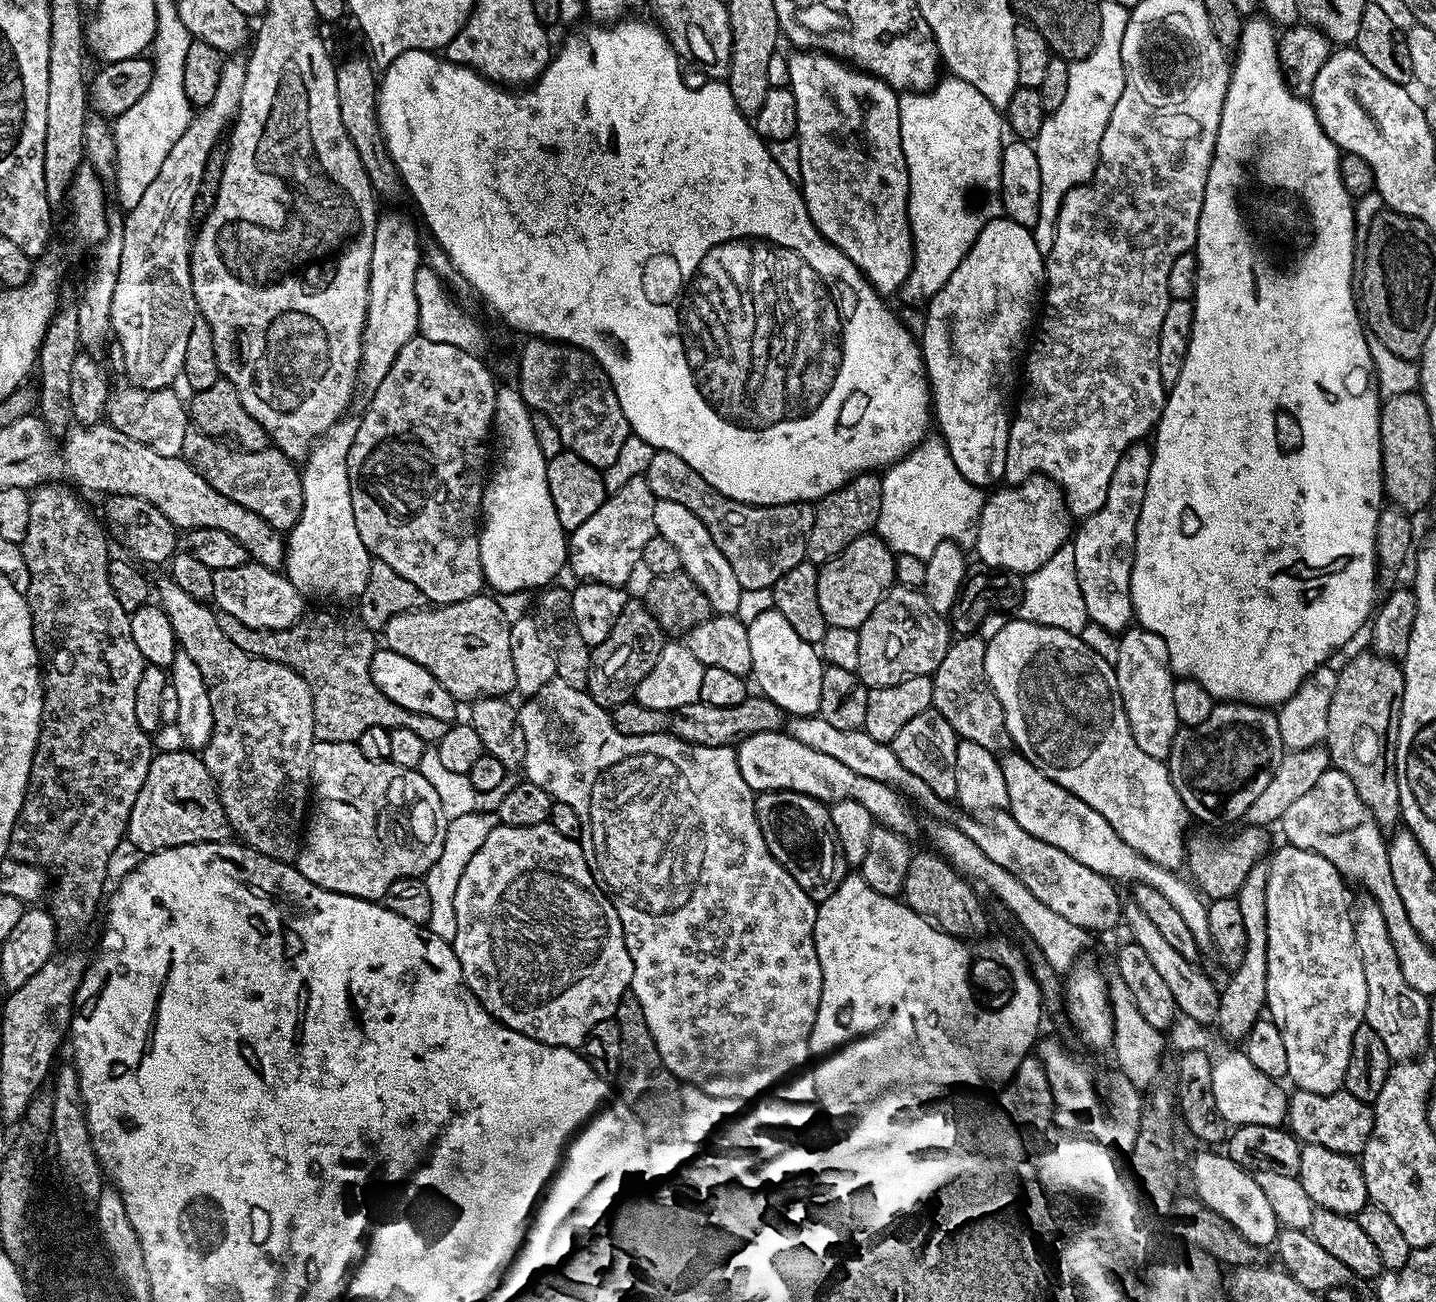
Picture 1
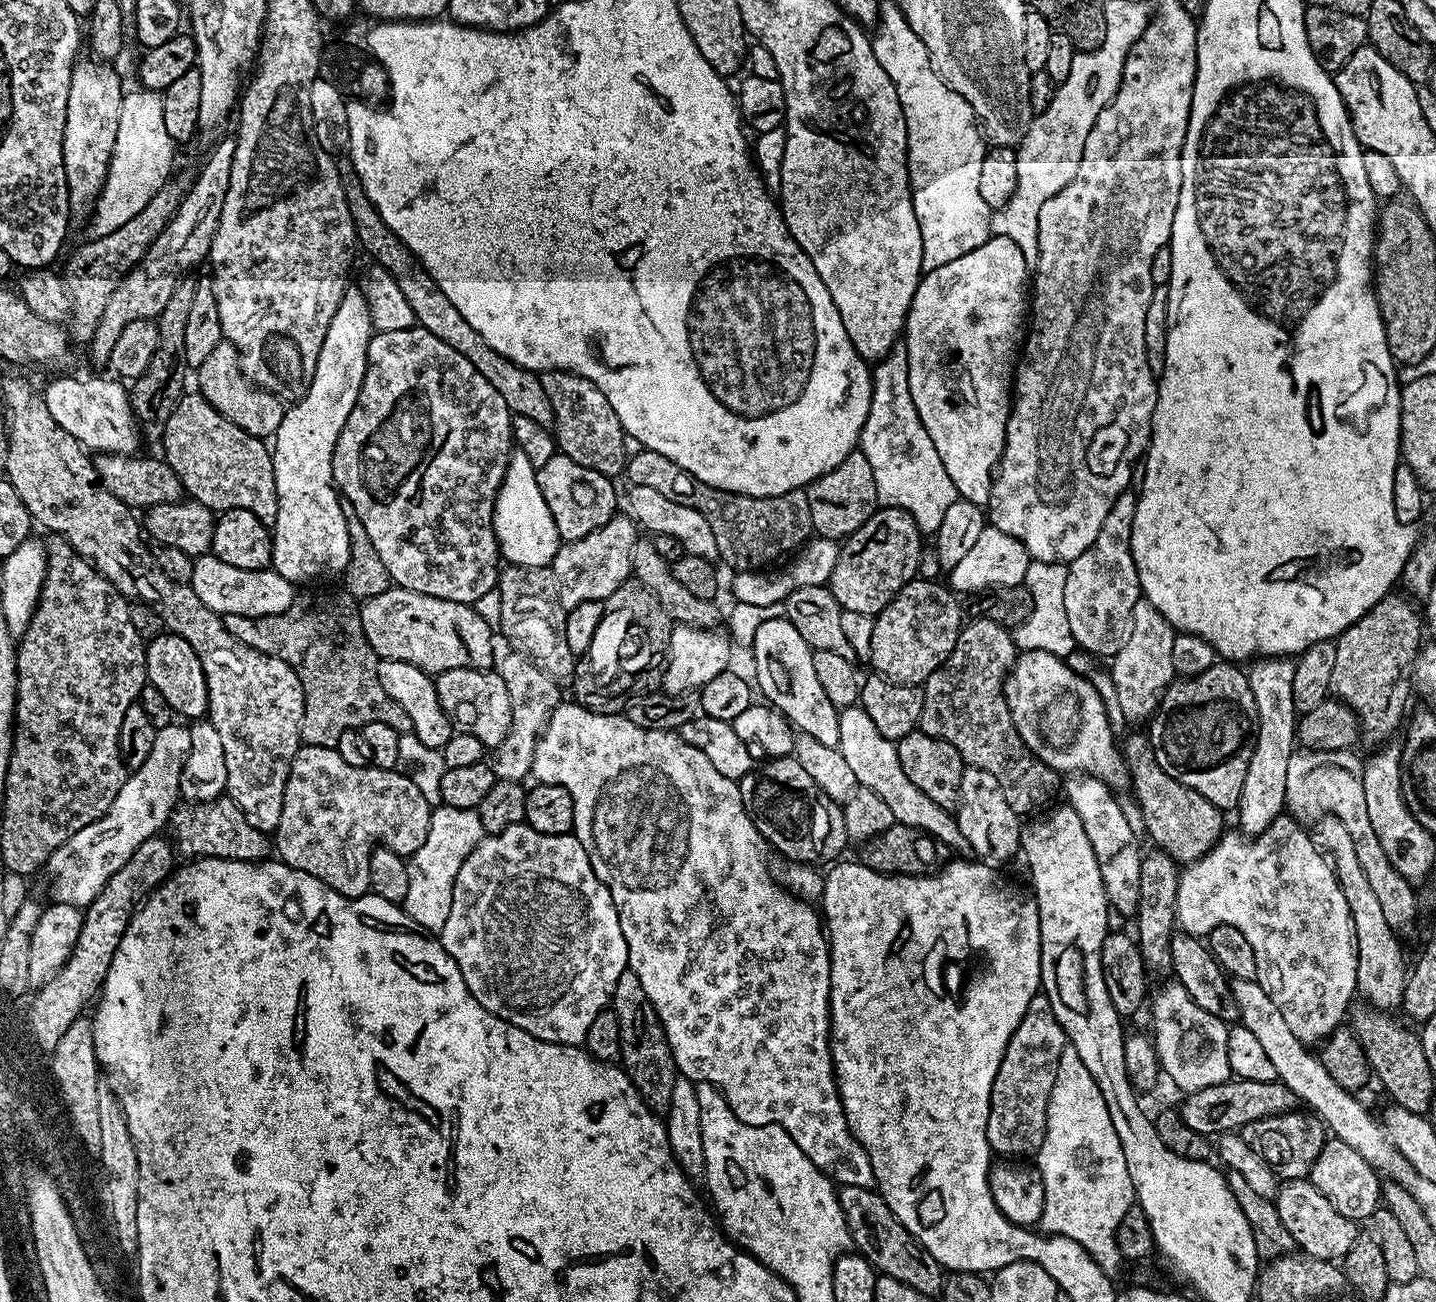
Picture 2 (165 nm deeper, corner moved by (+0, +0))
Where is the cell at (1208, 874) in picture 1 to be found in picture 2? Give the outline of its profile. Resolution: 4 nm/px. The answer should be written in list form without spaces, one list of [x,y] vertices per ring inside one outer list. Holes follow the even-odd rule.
[[[1143,731],[1132,732],[1122,740],[1122,755],[1126,761],[1126,776],[1130,784],[1132,780],[1131,793],[1144,819],[1142,828],[1143,831],[1148,831],[1149,838],[1153,840],[1151,843],[1170,854],[1170,858],[1174,858],[1181,866],[1203,858],[1225,831],[1225,813],[1202,798],[1198,790],[1190,790],[1190,786],[1182,786],[1182,782],[1170,778],[1170,774],[1158,766],[1152,744]]]

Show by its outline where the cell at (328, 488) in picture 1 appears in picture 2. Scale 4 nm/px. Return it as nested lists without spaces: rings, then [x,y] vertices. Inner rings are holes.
[[[360,290],[349,291],[342,298],[326,330],[326,338],[322,342],[322,350],[318,356],[318,366],[310,390],[306,390],[304,397],[295,401],[285,411],[282,426],[278,426],[274,437],[276,445],[273,443],[270,448],[274,466],[274,486],[278,494],[278,514],[275,522],[270,526],[271,567],[293,586],[308,586],[311,585],[308,584],[311,580],[324,580],[327,576],[343,577],[346,566],[350,562],[350,530],[346,526],[341,493],[332,478],[334,450],[342,434],[342,428],[350,418],[350,410],[354,410],[360,397],[364,375],[368,369],[368,347],[373,335],[372,315],[368,309],[367,296]]]

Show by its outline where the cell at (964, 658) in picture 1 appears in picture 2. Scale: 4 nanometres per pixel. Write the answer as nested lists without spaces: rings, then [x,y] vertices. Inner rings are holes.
[[[983,618],[975,619],[969,624],[967,621],[961,627],[952,653],[945,658],[942,666],[938,666],[938,670],[934,670],[934,674],[930,674],[930,678],[924,681],[922,685],[924,701],[918,728],[919,731],[934,738],[950,742],[950,746],[958,750],[967,767],[986,770],[986,774],[994,774],[994,778],[998,778],[998,786],[1002,786],[1002,794],[1006,794],[1006,802],[1010,802],[1010,810],[1014,810],[1021,818],[1028,818],[1055,801],[1052,799],[1056,796],[1058,774],[1053,768],[1042,763],[1028,749],[1026,742],[1022,742],[1004,697],[1004,682],[1008,679],[1018,655],[1011,631],[998,626],[998,622],[990,622]]]

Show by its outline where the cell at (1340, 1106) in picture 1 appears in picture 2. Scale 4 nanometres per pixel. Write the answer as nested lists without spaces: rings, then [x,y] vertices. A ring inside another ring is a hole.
[[[1229,1078],[1218,1086],[1206,1086],[1206,1090],[1187,1093],[1183,1099],[1184,1105],[1179,1105],[1178,1111],[1186,1126],[1209,1138],[1245,1128],[1250,1122],[1258,1122],[1258,1118],[1293,1111],[1298,1104],[1296,1095],[1277,1079],[1270,1082],[1250,1082]]]

